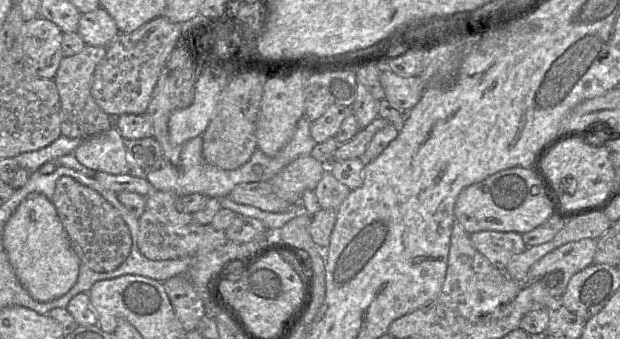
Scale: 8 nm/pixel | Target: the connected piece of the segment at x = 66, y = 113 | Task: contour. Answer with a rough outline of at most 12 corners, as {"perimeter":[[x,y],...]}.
{"perimeter":[[85,45],[54,77],[62,136],[86,140],[112,117],[91,94],[107,47]]}

